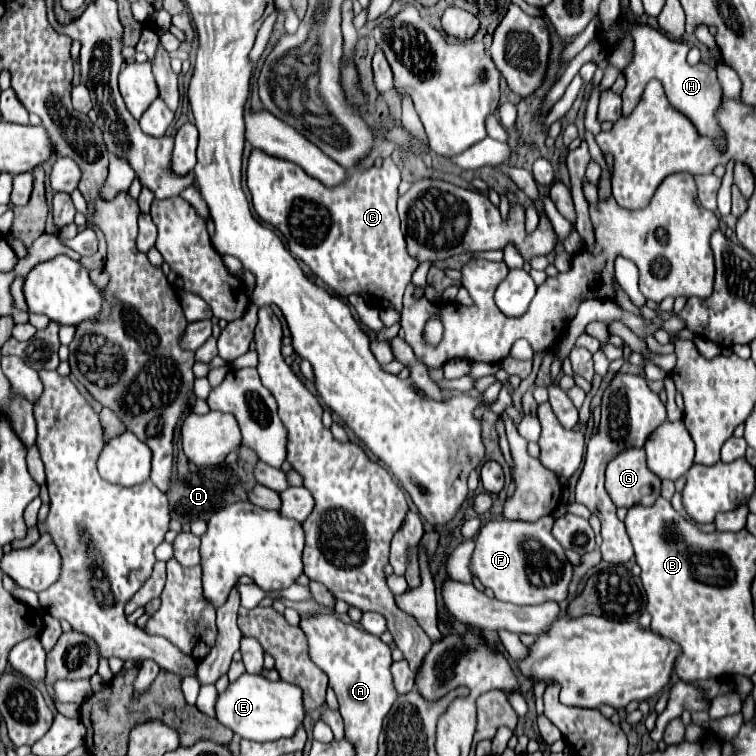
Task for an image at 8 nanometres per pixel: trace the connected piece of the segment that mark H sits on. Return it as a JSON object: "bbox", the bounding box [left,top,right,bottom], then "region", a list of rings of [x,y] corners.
{"bbox":[622,24,726,152],"region":[[[626,24],[626,26],[630,28],[632,38],[634,38],[634,58],[624,72],[626,80],[628,80],[628,86],[622,92],[624,116],[630,116],[632,110],[638,106],[646,84],[650,80],[660,80],[670,104],[678,112],[688,116],[688,120],[694,124],[694,128],[700,132],[700,136],[712,138],[716,142],[716,148],[720,152],[724,152],[726,150],[726,144],[724,144],[726,138],[724,138],[724,130],[720,128],[718,118],[716,118],[724,96],[722,96],[722,86],[718,82],[718,76],[716,76],[716,68],[710,64],[704,64],[704,62],[690,66],[686,60],[686,54],[690,50],[688,44],[674,42],[666,34],[662,34],[650,26],[642,26],[642,24]]]}

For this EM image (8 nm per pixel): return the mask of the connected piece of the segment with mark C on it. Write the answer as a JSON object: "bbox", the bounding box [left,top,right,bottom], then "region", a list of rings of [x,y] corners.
{"bbox":[246,150,420,310],"region":[[[252,150],[246,176],[256,214],[282,232],[292,256],[306,262],[326,286],[344,298],[360,294],[380,310],[402,310],[404,290],[420,262],[408,254],[400,230],[396,202],[402,176],[392,158],[386,158],[380,168],[350,172],[344,184],[326,188],[298,164]]]}

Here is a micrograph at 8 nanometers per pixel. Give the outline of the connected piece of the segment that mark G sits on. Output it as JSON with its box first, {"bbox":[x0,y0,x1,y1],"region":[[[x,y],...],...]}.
{"bbox":[606,450,662,506],"region":[[[624,450],[606,468],[606,488],[616,506],[650,506],[660,498],[662,480],[646,466],[646,452]]]}

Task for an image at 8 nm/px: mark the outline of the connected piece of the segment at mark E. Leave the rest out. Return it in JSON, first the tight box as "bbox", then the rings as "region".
{"bbox":[216,674,304,742],"region":[[[242,674],[236,682],[230,684],[226,692],[218,696],[216,718],[220,724],[240,734],[242,738],[256,742],[272,742],[280,738],[292,738],[294,732],[304,724],[304,702],[302,690],[296,684],[278,680],[270,682],[260,674]]]}

